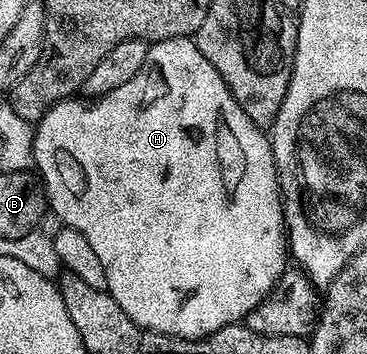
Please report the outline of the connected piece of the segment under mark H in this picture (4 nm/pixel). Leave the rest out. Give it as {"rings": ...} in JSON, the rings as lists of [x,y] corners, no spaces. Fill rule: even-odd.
{"rings":[[[193,37],[169,38],[163,42],[153,43],[150,46],[148,56],[144,60],[144,65],[141,66],[140,72],[136,72],[136,76],[132,76],[132,80],[124,80],[124,84],[120,84],[120,88],[116,88],[107,94],[97,95],[91,101],[94,102],[91,106],[81,106],[78,101],[77,97],[72,97],[66,98],[63,102],[58,102],[34,126],[34,166],[36,167],[37,177],[40,179],[41,188],[44,191],[45,201],[48,203],[49,213],[52,212],[56,217],[62,218],[60,220],[62,226],[76,228],[78,232],[87,237],[88,244],[92,244],[92,248],[96,248],[96,257],[99,258],[100,264],[106,273],[106,289],[110,291],[110,295],[116,300],[116,304],[120,304],[120,308],[124,308],[124,312],[128,312],[128,316],[143,331],[155,334],[171,334],[173,338],[206,338],[209,334],[216,332],[220,328],[241,323],[245,319],[246,314],[256,304],[260,304],[260,300],[264,300],[270,295],[270,289],[275,286],[278,282],[278,277],[288,268],[286,222],[282,219],[282,194],[278,191],[278,173],[274,167],[269,133],[263,127],[257,126],[248,116],[248,112],[244,112],[244,108],[240,108],[240,104],[234,99],[232,92],[224,84],[220,72],[216,72],[216,68],[212,68],[212,64],[208,64],[207,58],[204,57],[204,52],[200,52],[198,43]]]}

